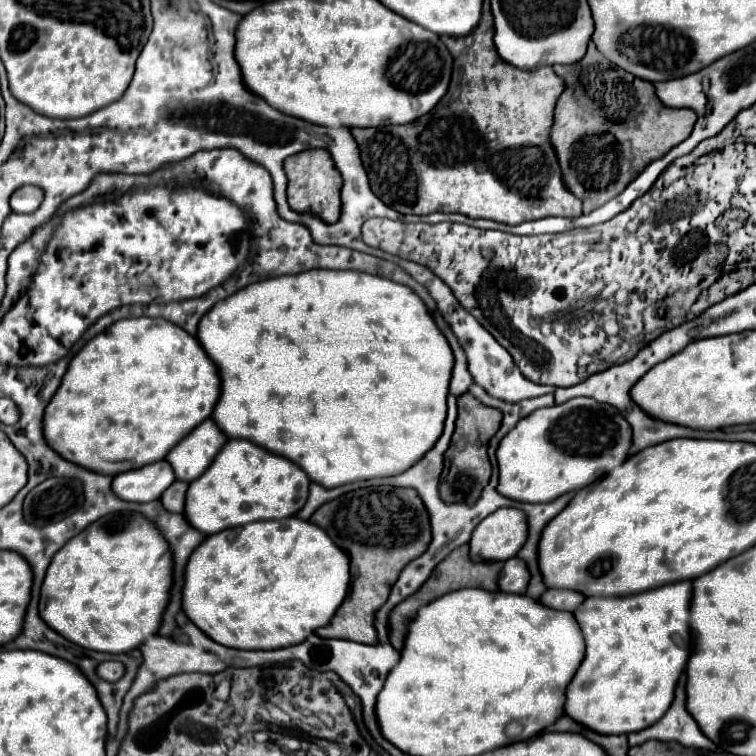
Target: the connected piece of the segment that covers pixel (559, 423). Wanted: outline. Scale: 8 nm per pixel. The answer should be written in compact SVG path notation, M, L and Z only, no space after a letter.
M572 398L560 406L540 408L520 420L500 442L496 458L500 468L498 492L518 502L548 502L566 492L578 492L584 486L600 480L616 466L624 464L632 446L632 428L610 404L600 404L592 398Z

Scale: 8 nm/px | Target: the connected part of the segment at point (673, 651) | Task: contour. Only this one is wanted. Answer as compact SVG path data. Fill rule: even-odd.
M692 580L666 584L630 596L592 596L586 598L574 616L584 632L586 656L568 686L566 714L600 734L630 734L648 728L672 704L676 684L686 670L692 652L690 634Z

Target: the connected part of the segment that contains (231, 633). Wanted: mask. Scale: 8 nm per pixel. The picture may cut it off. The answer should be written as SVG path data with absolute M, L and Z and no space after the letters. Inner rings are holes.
M290 516L290 518L284 518L284 520L250 522L250 524L236 526L236 528L226 528L218 534L208 536L200 544L200 548L196 548L196 552L192 552L192 556L188 560L186 584L184 584L184 592L182 592L182 608L184 608L186 616L204 634L208 634L218 644L224 644L228 648L238 648L238 650L276 650L276 648L286 648L286 646L292 646L292 644L300 644L308 634L312 634L314 630L328 624L328 620L334 616L336 608L342 604L344 596L348 594L348 586L350 586L350 560L348 560L348 556L340 548L336 548L336 544L332 544L332 538L320 526L314 526L312 522Z

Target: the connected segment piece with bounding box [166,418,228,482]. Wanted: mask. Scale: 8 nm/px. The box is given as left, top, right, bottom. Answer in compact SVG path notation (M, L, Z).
M208 418L196 426L180 444L176 444L168 452L166 460L170 462L178 480L192 482L212 464L226 440L228 438L224 432L220 432L216 422Z

